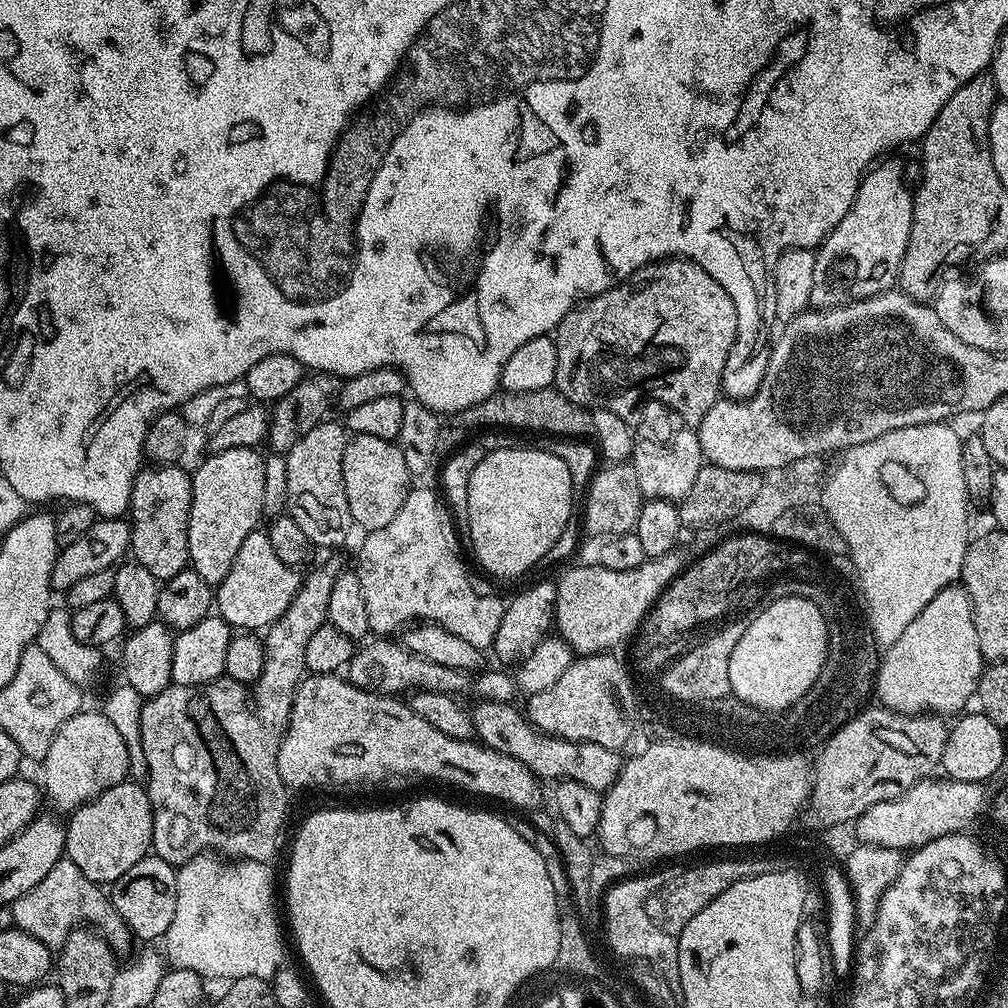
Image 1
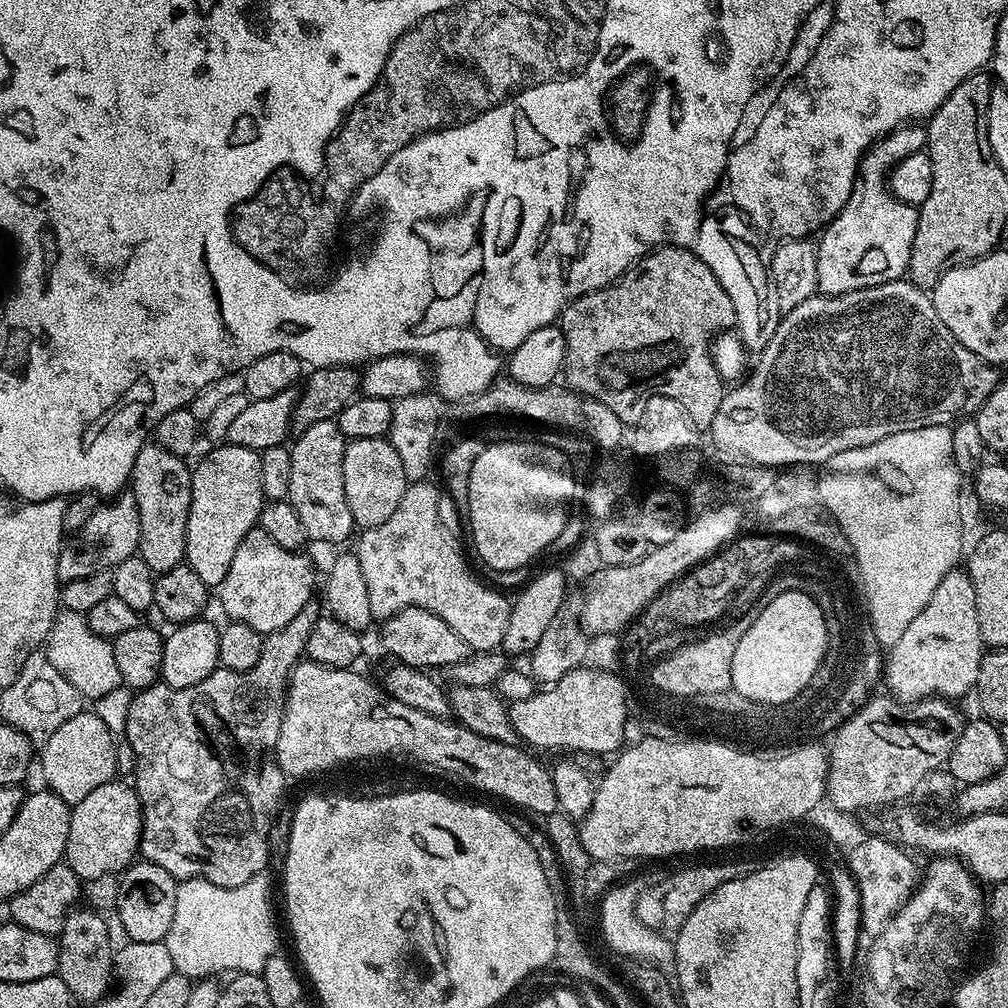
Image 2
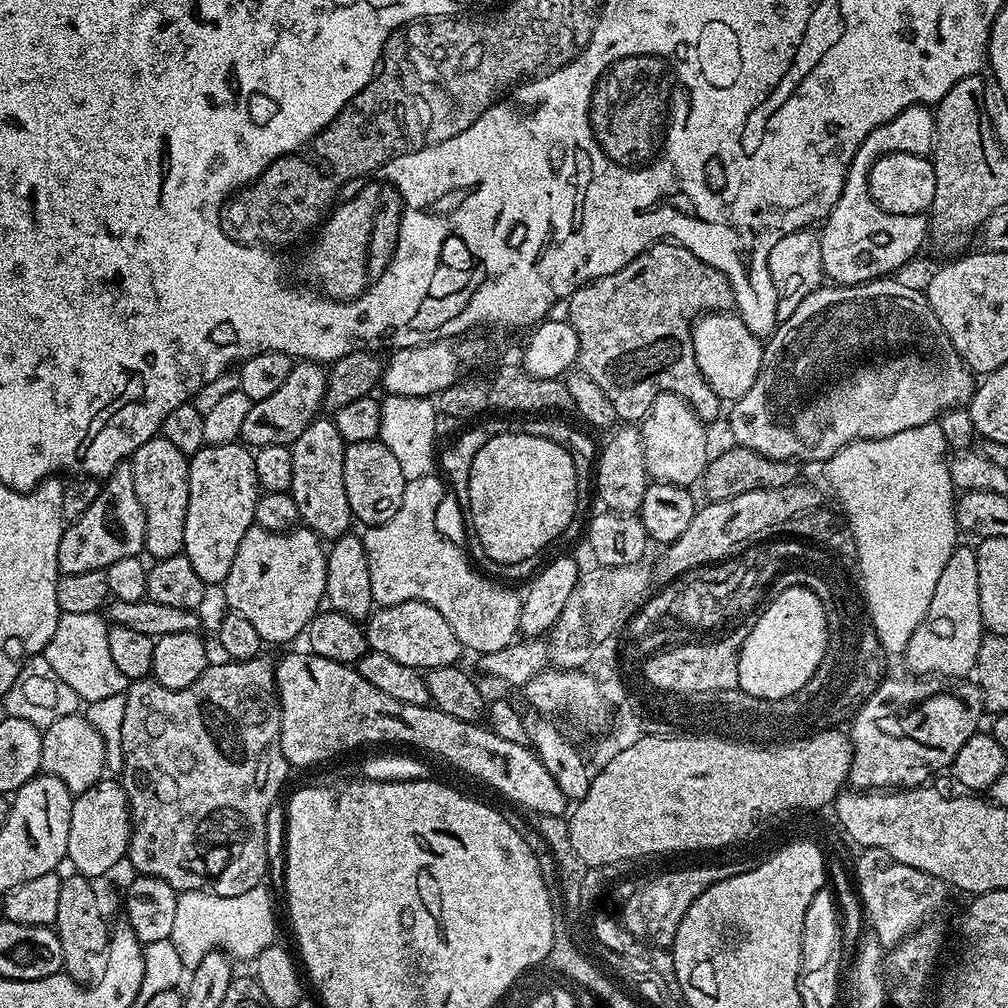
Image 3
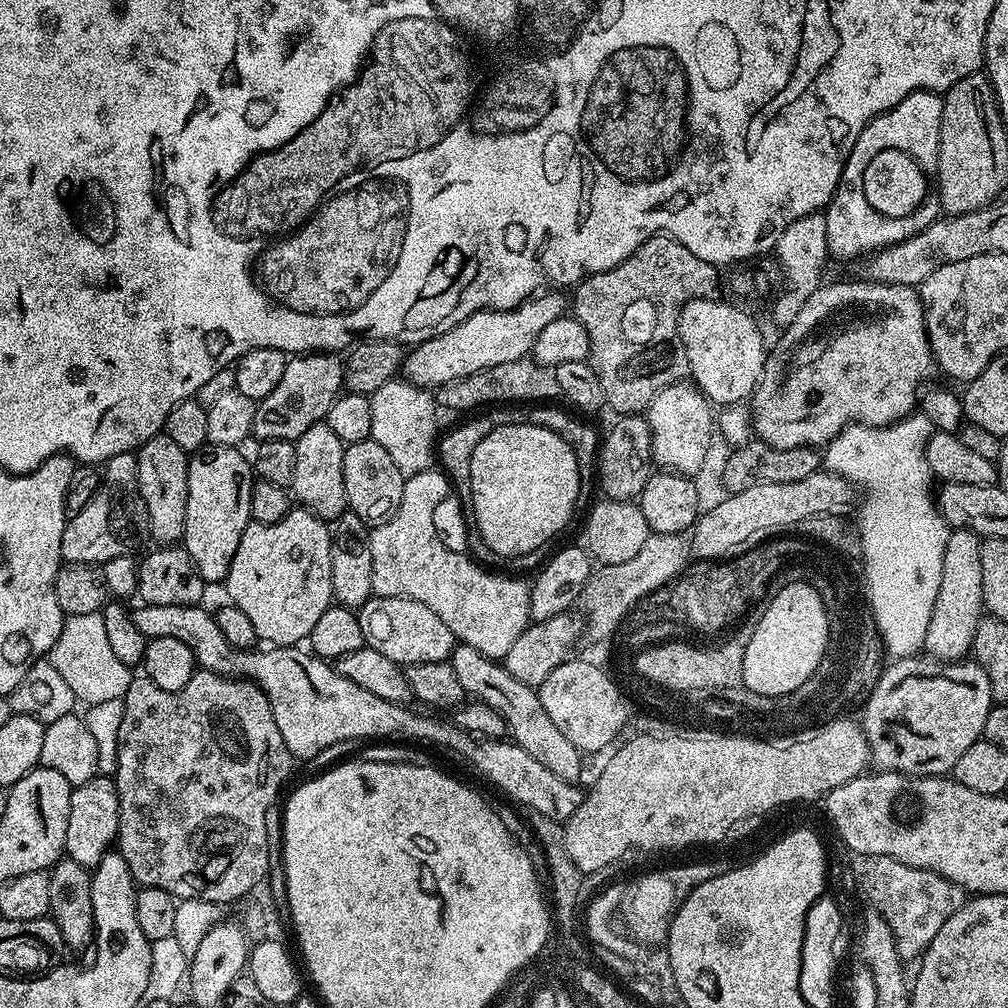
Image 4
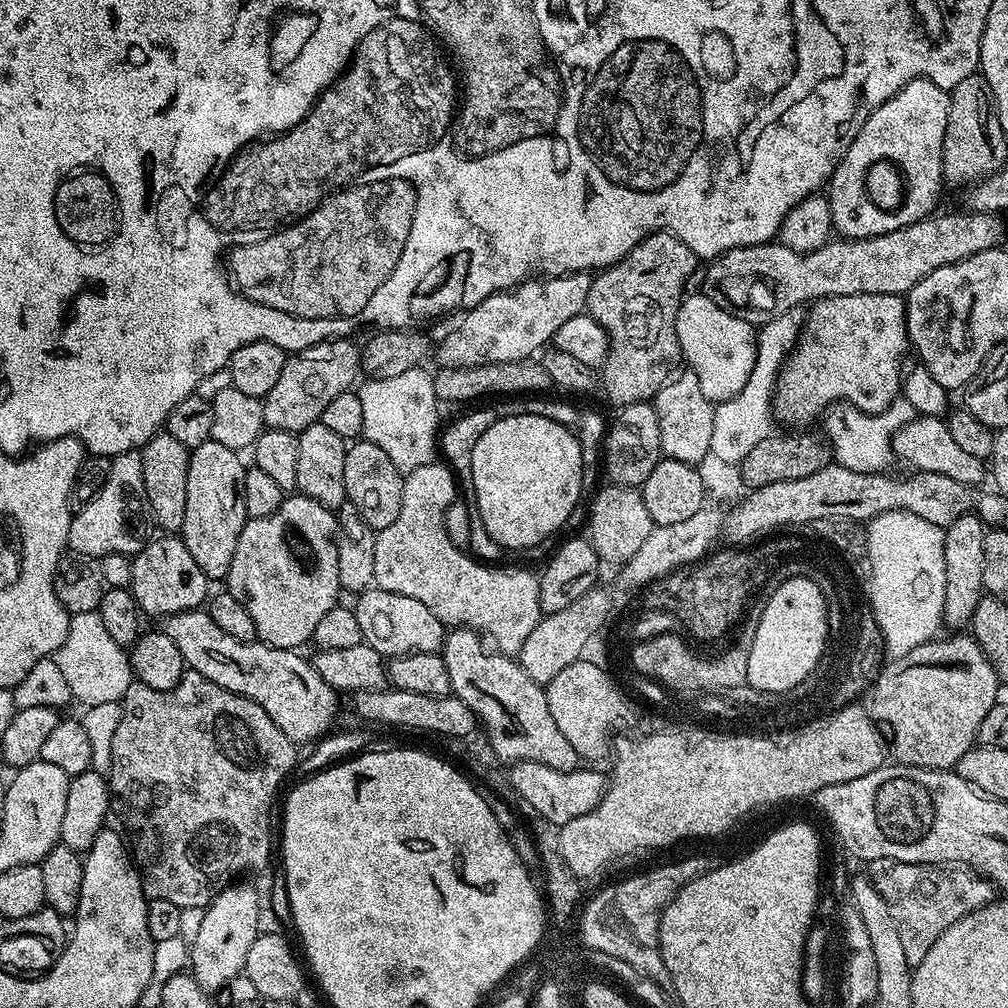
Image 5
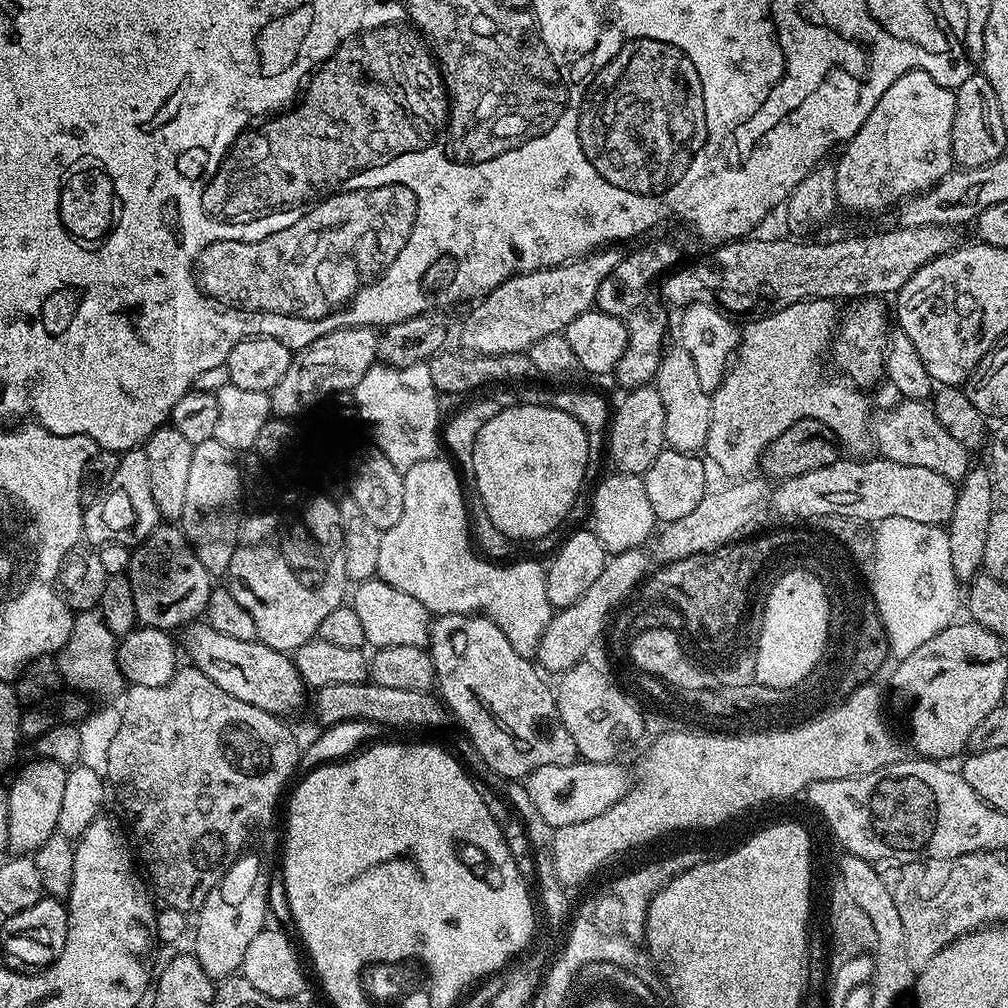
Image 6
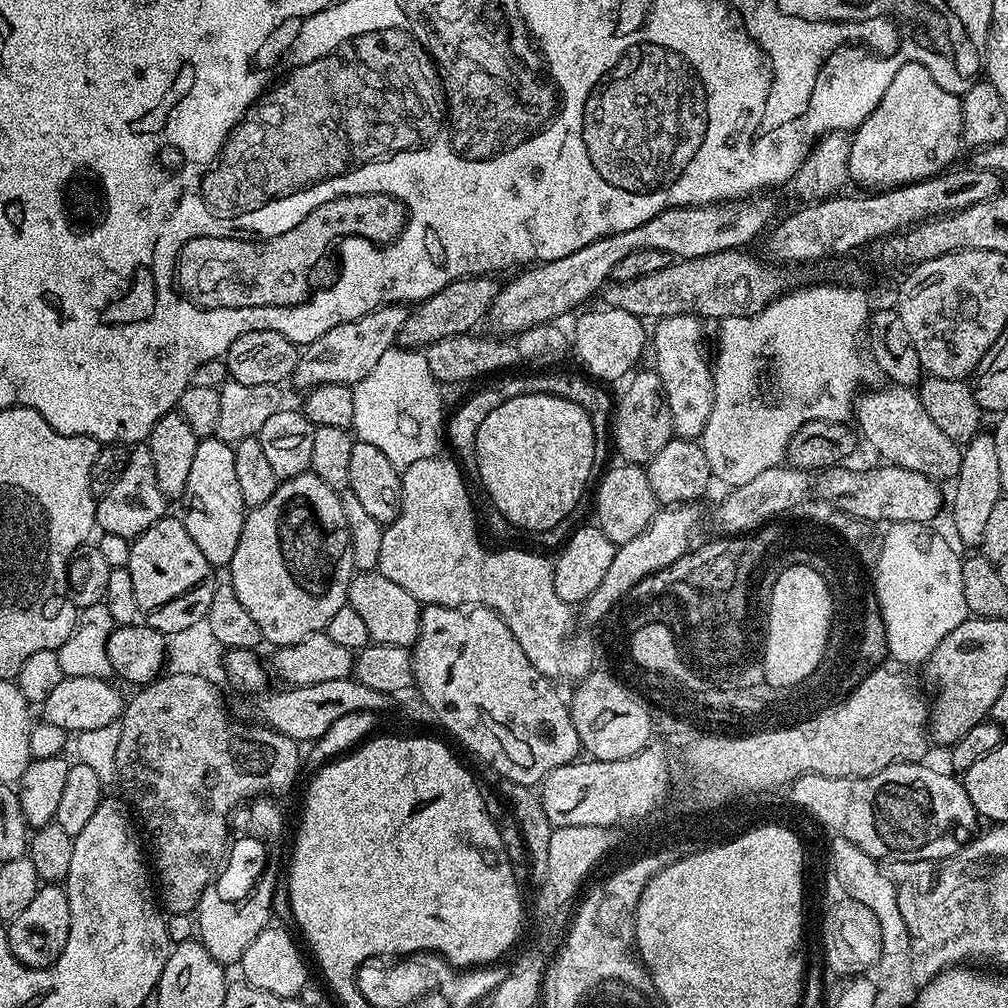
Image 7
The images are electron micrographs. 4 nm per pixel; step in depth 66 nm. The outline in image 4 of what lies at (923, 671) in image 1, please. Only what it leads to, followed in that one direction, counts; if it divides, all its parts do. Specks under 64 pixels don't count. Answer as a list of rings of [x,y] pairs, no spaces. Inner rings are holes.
[[[953,528],[946,538],[946,554],[942,558],[942,583],[930,626],[926,626],[923,651],[929,657],[951,662],[965,659],[971,653],[972,639],[985,615],[982,598],[982,540],[971,528]]]

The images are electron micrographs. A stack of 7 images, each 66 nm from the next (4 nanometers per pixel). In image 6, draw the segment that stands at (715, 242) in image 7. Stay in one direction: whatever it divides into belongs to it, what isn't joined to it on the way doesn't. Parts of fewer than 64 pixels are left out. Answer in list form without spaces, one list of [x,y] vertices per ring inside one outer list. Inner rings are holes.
[[[605,246],[558,268],[512,276],[471,305],[472,313],[460,328],[460,340],[465,344],[461,345],[469,353],[482,356],[514,354],[527,352],[531,344],[538,342],[538,338],[546,338],[546,334],[563,333],[578,314],[593,311],[602,282],[606,282],[614,266],[624,260],[626,252],[622,249],[620,246]]]

